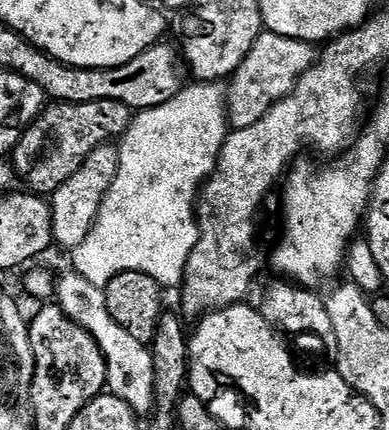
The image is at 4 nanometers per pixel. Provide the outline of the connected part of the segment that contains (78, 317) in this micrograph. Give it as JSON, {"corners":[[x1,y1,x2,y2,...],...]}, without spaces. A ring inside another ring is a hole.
{"corners":[[74,270,68,272,68,276,63,276,60,280,58,277,57,280,57,307,95,341,100,354,107,359,106,391,129,402,135,413,150,413,155,406,153,358,150,347,137,342,137,338,131,337,125,330,121,330,121,326,117,326,117,322,113,322,113,314,109,314,104,289,98,288]]}

